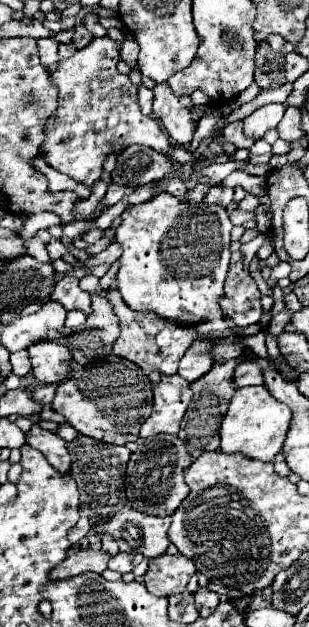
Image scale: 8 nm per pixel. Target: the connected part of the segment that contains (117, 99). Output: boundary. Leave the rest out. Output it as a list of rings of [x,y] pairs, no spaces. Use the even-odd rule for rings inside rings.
[[[109,35],[95,37],[87,47],[77,49],[73,57],[61,59],[57,69],[49,73],[49,79],[59,89],[59,105],[51,119],[45,123],[45,141],[41,143],[41,157],[57,171],[69,175],[71,179],[83,183],[87,189],[99,181],[103,173],[103,161],[111,153],[121,153],[131,145],[147,145],[157,151],[165,151],[169,157],[175,156],[180,164],[193,163],[193,167],[209,179],[209,183],[221,183],[233,169],[243,167],[251,175],[267,177],[269,165],[251,165],[249,161],[227,161],[227,163],[209,163],[207,167],[197,167],[197,159],[191,151],[181,147],[170,147],[168,135],[165,135],[157,121],[149,115],[143,115],[137,105],[137,87],[129,81],[127,75],[117,71],[119,49]]]

